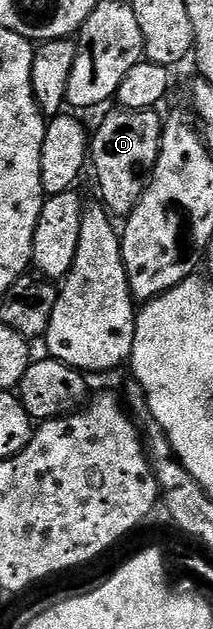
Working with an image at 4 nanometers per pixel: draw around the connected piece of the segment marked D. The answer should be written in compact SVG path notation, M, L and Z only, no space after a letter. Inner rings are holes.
M114 107L99 123L98 130L93 130L88 161L92 169L94 165L94 177L102 192L101 204L115 218L129 217L130 212L142 202L144 191L154 174L156 159L160 155L163 124L163 114L158 114L154 109Z

